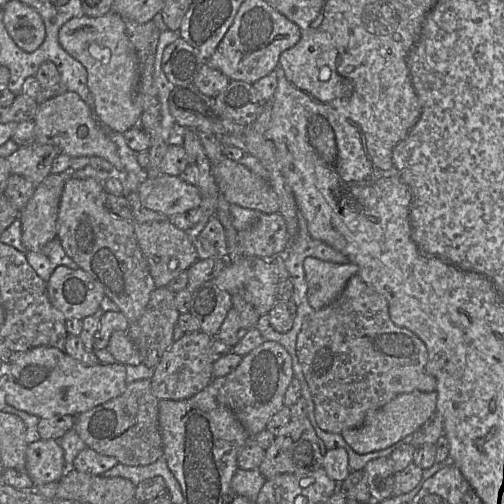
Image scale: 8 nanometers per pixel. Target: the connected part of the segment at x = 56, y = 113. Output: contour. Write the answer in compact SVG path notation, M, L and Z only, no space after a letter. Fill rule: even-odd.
M66 91L42 102L38 107L34 122L35 142L57 146L61 153L71 158L84 156L104 158L121 174L125 171L116 144L98 121L92 108L76 92Z

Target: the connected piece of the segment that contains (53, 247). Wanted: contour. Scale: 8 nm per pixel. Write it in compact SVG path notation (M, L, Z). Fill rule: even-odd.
M59 238L51 240L38 252L26 252L26 258L35 272L47 282L59 265L67 266L71 269L80 268L77 263L69 257Z

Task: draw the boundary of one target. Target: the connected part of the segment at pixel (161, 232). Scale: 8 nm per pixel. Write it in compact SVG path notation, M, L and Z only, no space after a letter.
M169 219L146 223L133 222L133 226L139 248L156 287L167 286L172 279L199 259L195 243L188 233L175 227Z

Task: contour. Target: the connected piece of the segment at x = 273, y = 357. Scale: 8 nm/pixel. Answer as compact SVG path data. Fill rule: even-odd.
M265 341L245 355L235 370L213 378L210 384L217 400L234 413L253 437L264 430L270 418L284 406L284 395L292 378L292 359L288 351L278 342Z

